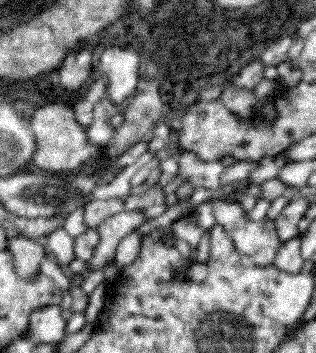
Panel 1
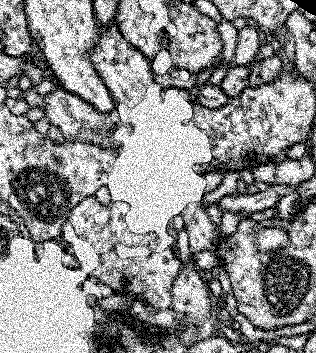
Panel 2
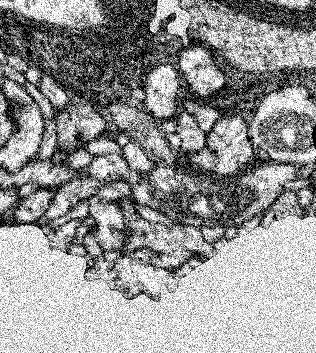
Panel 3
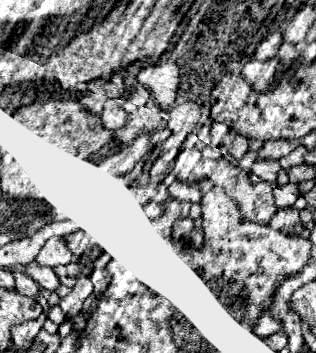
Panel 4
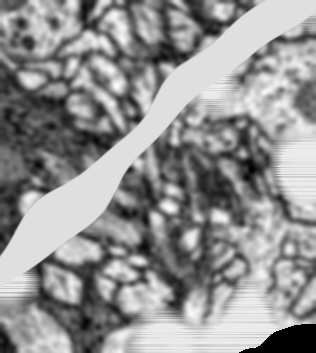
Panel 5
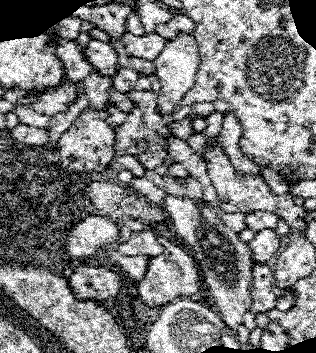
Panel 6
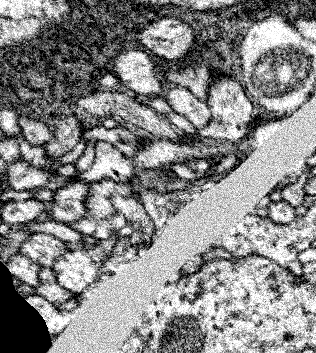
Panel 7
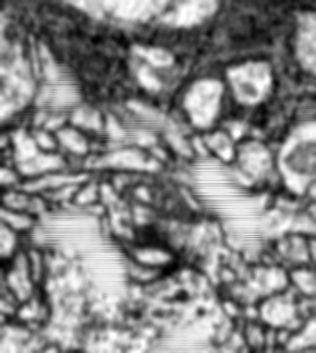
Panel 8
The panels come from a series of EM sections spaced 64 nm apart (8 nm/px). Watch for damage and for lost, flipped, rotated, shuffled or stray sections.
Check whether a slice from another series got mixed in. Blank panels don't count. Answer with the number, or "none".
2

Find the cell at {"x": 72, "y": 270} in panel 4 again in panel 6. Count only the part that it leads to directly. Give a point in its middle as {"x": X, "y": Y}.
{"x": 256, "y": 222}

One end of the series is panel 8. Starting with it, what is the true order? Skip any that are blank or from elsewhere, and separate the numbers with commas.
8, 5, 7, 3, 6, 1, 4

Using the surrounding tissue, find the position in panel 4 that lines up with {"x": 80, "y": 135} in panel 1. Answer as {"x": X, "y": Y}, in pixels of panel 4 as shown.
{"x": 83, "y": 125}

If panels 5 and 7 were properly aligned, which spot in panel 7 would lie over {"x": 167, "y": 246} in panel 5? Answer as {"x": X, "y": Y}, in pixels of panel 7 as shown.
{"x": 193, "y": 153}

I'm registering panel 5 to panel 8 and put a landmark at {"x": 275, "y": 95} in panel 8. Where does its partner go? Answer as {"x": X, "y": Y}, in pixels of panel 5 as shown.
{"x": 77, "y": 309}

